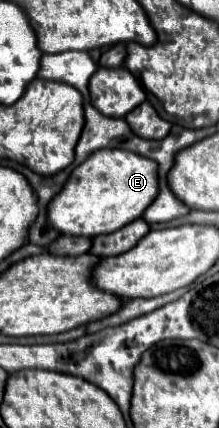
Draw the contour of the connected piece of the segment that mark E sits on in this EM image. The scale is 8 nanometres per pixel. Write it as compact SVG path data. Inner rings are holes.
M104 148L72 170L66 186L48 206L48 222L60 234L94 238L142 218L158 192L158 166L154 160L120 148Z

